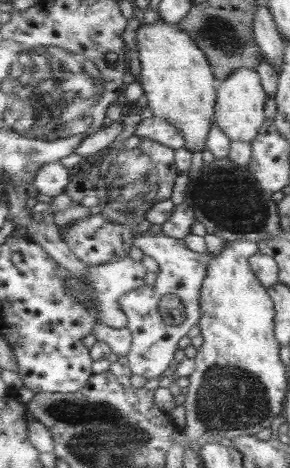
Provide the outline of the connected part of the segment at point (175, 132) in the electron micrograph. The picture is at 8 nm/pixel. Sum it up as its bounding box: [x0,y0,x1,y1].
[135,115,188,150]

